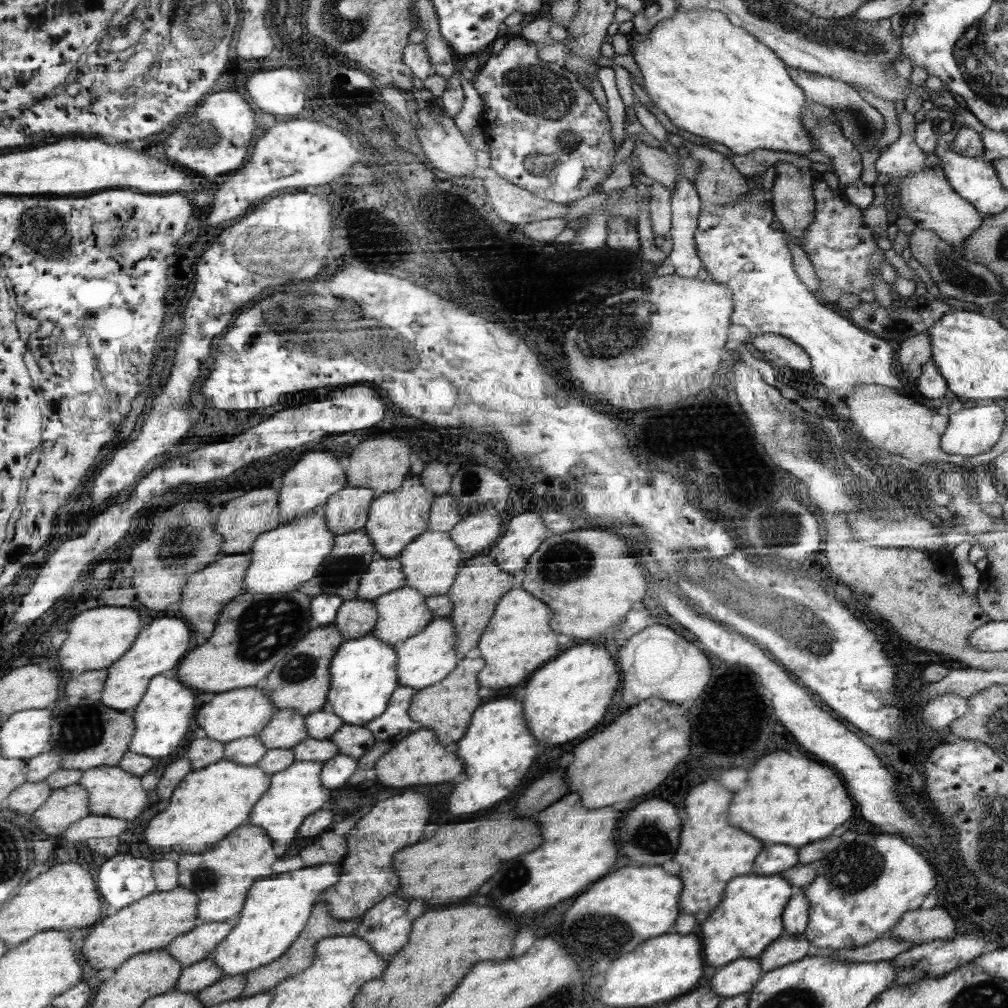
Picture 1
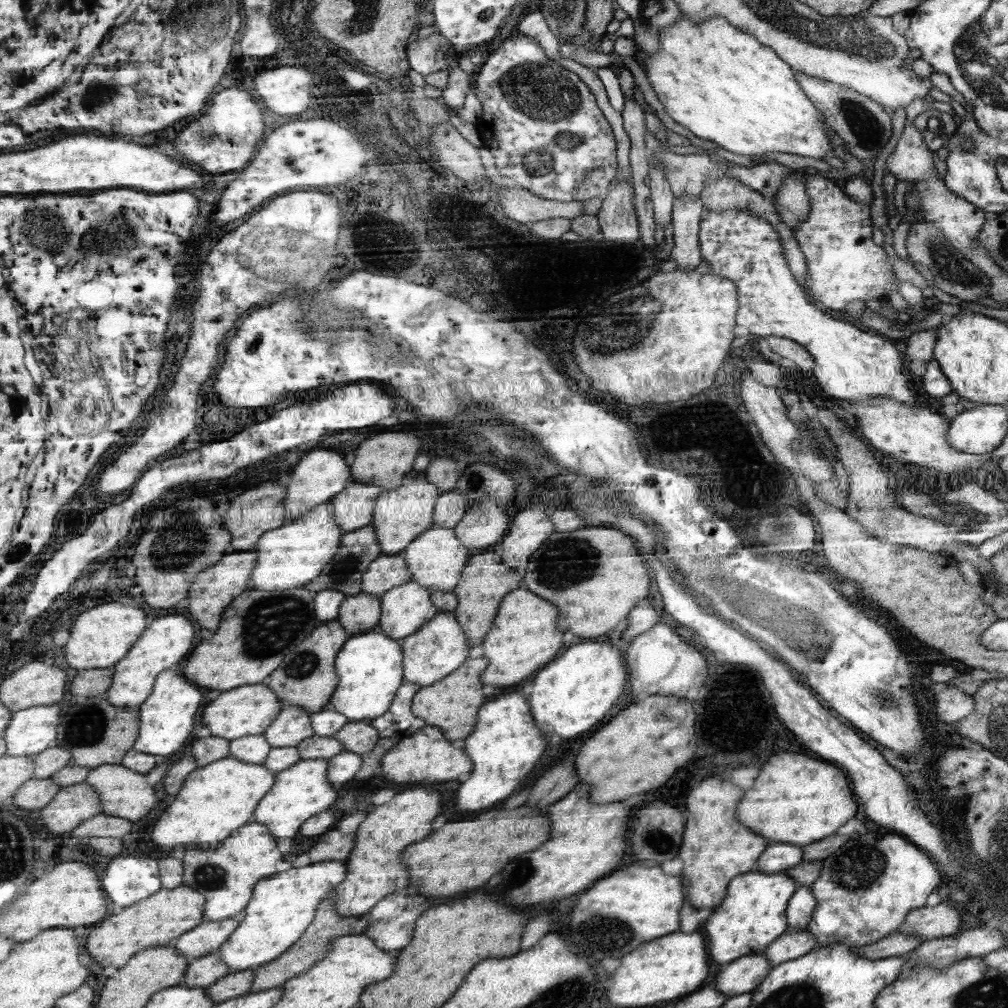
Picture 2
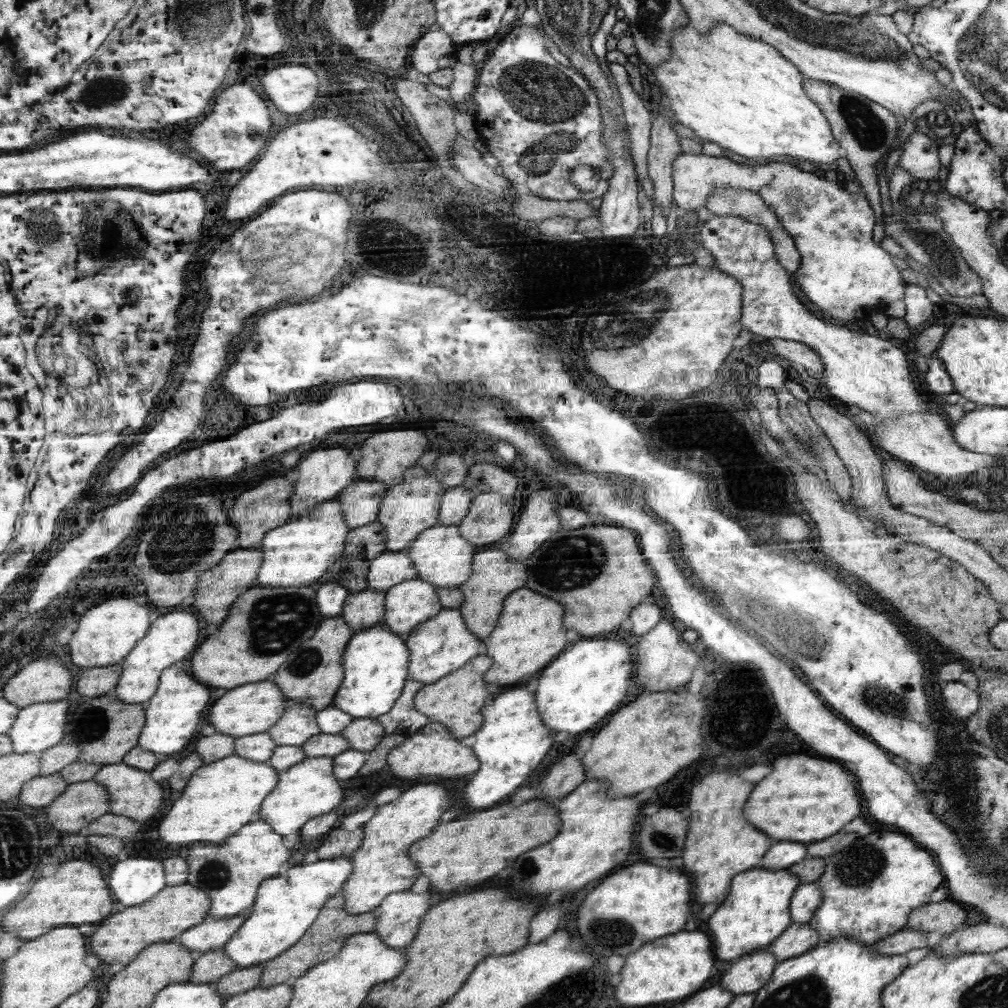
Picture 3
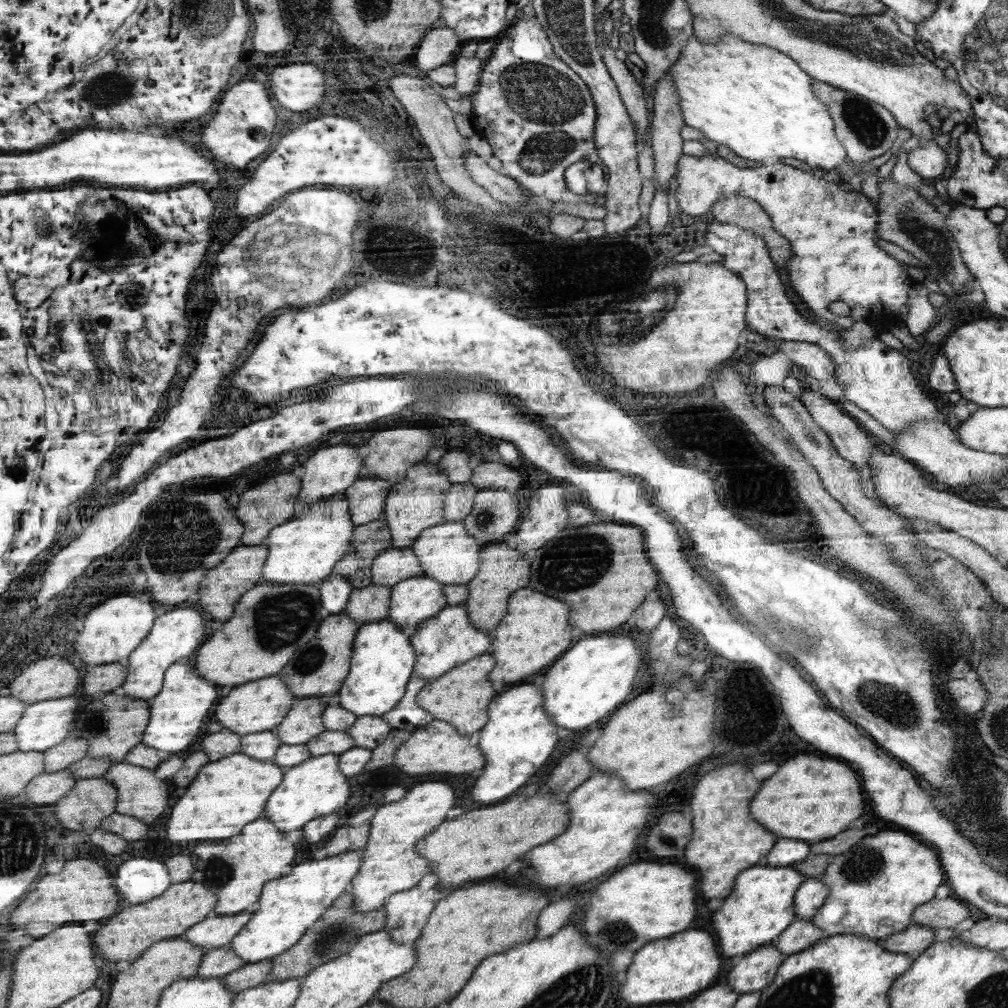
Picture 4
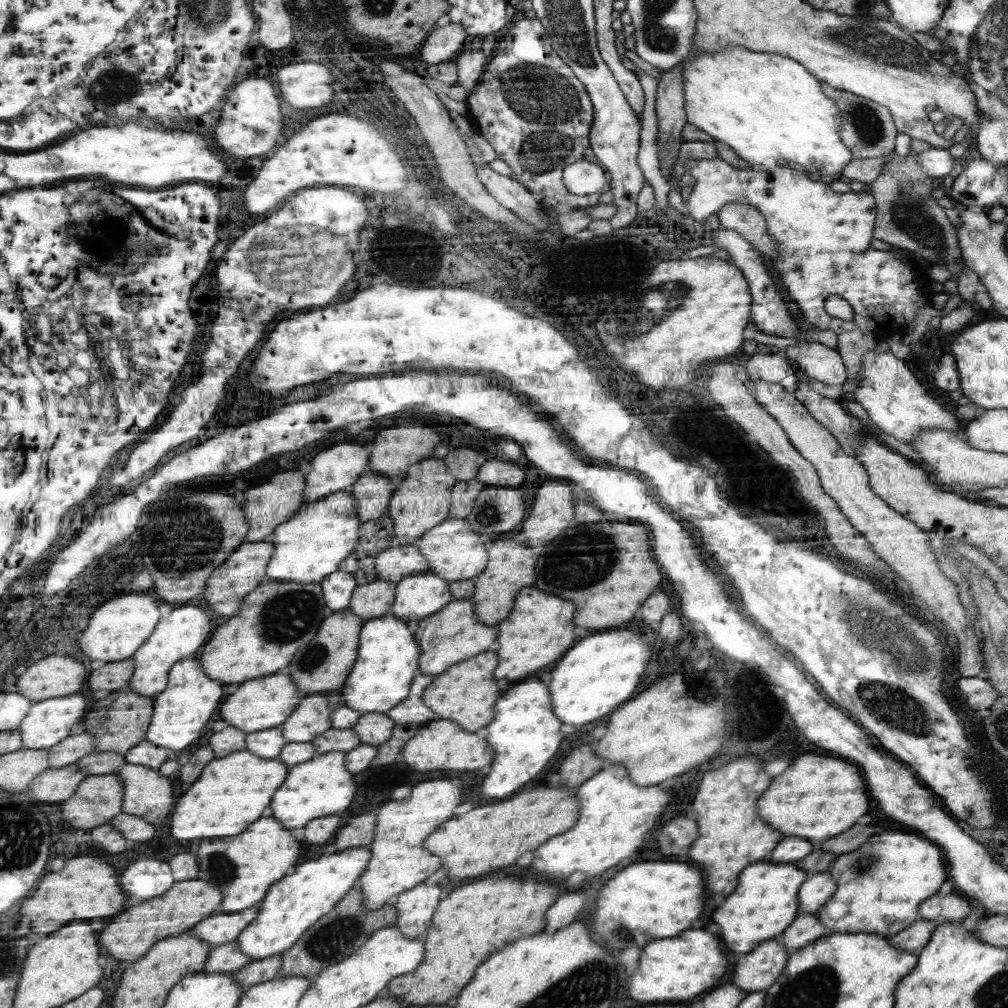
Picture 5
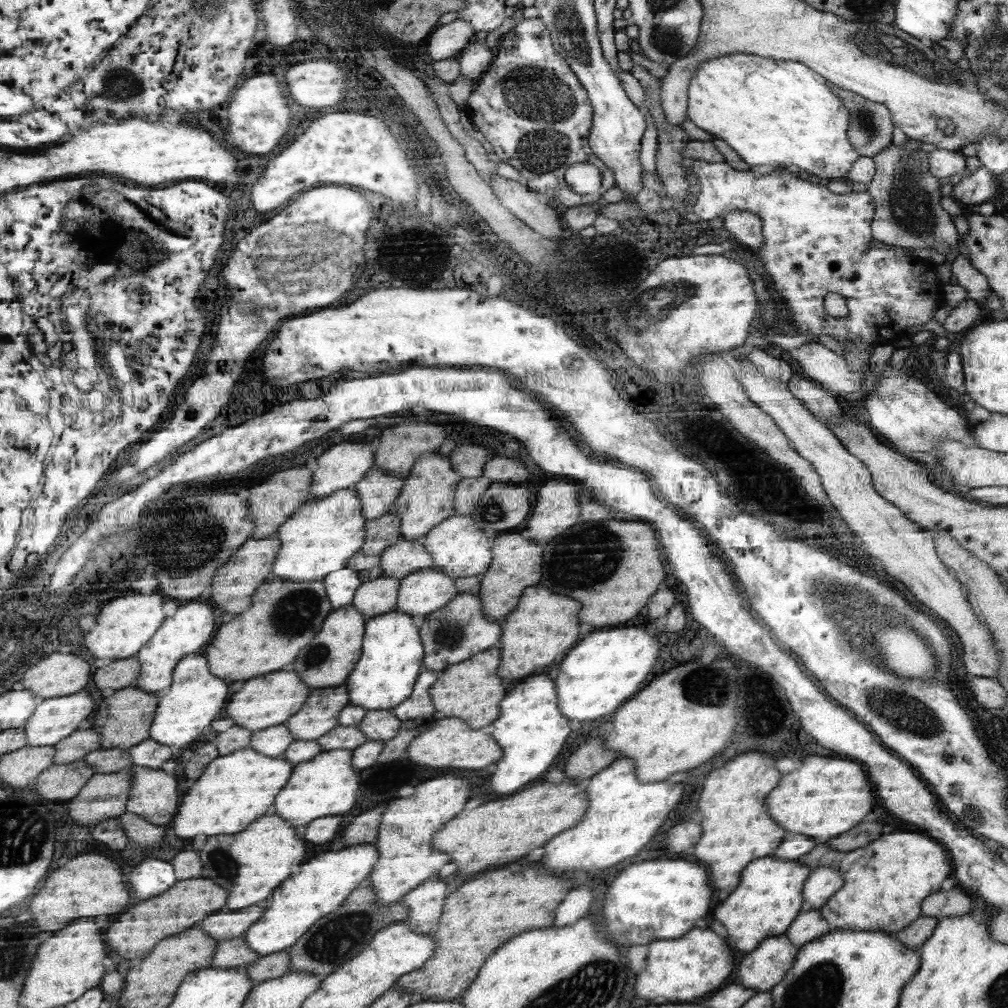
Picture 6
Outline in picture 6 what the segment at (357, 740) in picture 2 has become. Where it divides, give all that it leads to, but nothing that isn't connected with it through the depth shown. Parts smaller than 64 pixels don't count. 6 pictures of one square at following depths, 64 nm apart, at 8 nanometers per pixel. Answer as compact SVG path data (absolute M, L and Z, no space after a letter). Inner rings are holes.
M370 710L358 726L368 740L385 742L394 738L400 729L400 723L402 720L393 714L393 710Z

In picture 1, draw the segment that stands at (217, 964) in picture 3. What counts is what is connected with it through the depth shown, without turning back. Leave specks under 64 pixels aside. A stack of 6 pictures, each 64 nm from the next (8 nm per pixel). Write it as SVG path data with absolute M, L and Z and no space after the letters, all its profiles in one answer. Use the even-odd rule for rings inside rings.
M209 956L206 960L183 968L177 988L174 989L197 993L207 986L216 984L223 977L222 970L216 966L214 958Z

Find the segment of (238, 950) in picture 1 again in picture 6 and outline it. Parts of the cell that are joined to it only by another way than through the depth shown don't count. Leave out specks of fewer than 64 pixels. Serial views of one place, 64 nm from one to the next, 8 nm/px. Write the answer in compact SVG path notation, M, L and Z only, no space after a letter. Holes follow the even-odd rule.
M356 844L320 854L320 860L312 858L310 862L306 861L301 866L302 872L295 874L294 878L286 878L286 882L274 890L273 896L264 904L265 912L261 920L242 936L244 942L260 957L281 953L296 945L298 939L318 920L340 909L354 889L370 880L379 858L381 852L375 844Z

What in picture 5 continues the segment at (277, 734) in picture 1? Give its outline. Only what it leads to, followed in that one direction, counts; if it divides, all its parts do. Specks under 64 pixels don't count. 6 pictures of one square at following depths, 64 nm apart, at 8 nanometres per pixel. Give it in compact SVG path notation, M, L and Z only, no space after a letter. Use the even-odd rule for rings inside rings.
M341 690L327 694L310 693L304 695L293 714L280 726L284 738L290 742L312 742L333 728L332 713L343 704Z

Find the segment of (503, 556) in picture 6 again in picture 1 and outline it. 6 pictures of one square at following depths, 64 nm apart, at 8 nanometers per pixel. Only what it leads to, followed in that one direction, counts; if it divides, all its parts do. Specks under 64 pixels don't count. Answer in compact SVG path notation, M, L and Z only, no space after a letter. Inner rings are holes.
M478 555L472 559L465 559L464 564L459 570L456 582L447 596L452 602L452 612L449 614L450 622L456 627L457 650L461 652L462 658L466 652L476 648L478 640L482 637L482 632L486 630L488 621L494 613L496 603L506 593L512 590L514 584L513 576L498 567L492 558L484 555Z

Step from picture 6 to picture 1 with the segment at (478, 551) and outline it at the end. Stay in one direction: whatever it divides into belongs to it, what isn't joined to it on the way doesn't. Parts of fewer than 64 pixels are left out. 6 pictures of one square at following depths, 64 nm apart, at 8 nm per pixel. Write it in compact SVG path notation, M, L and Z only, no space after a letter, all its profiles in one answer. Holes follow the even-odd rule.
M426 530L420 537L416 537L405 546L398 560L401 561L407 584L426 597L448 594L456 582L459 570L466 564L462 550L450 532L440 530Z

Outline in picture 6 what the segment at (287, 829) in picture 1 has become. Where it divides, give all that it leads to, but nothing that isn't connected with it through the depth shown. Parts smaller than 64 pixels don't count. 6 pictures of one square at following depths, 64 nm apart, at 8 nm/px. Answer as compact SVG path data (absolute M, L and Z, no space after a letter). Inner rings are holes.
M352 750L321 751L312 760L298 763L290 778L290 786L285 786L279 794L276 814L282 814L286 822L294 822L294 826L306 826L314 818L346 814L354 808L356 792L358 792L358 768L353 763Z

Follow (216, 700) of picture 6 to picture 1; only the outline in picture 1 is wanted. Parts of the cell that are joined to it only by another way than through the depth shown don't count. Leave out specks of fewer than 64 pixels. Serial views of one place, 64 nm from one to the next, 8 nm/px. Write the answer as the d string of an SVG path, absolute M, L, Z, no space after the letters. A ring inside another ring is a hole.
M175 673L170 676L160 674L154 677L144 700L131 710L137 722L137 732L134 733L130 750L150 758L162 758L172 754L188 734L188 724L196 710L194 700L196 700L196 694L181 682Z

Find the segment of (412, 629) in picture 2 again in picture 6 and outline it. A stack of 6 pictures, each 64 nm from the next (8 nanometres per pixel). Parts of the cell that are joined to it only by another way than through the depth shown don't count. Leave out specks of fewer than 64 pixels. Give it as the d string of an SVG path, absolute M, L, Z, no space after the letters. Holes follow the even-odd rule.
M438 568L425 569L402 578L395 610L412 616L427 616L458 596L457 582Z

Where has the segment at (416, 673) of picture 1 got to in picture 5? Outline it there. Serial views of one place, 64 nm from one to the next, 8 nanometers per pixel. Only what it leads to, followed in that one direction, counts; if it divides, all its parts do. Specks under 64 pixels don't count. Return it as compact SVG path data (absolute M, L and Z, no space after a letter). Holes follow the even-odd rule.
M472 599L451 601L440 612L424 618L418 623L416 642L421 646L420 670L422 674L438 676L449 670L450 666L468 661L480 652L486 652L490 644L496 642L494 626L486 626L477 616L477 608Z

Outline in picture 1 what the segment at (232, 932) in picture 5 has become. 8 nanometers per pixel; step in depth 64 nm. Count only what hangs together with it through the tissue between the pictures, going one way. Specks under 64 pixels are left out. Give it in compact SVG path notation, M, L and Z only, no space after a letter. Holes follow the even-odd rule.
M234 921L200 922L189 933L177 937L165 950L181 962L182 967L206 960L214 949L233 932Z

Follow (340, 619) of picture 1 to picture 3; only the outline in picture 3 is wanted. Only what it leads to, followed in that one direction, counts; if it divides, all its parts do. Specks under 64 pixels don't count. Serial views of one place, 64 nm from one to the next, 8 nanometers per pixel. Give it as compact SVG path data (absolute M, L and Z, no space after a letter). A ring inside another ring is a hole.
M371 589L350 593L342 609L342 618L353 627L354 632L382 623L386 610L385 593Z

